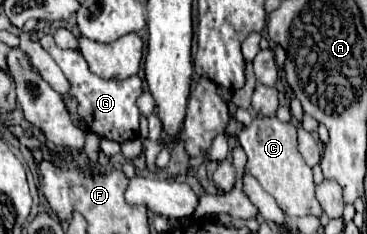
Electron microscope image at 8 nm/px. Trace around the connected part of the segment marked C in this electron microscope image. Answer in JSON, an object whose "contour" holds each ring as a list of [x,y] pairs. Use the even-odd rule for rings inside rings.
{"contour":[[[255,117],[249,127],[237,135],[241,147],[247,153],[245,173],[253,175],[261,187],[275,197],[279,207],[285,211],[287,217],[303,217],[315,215],[321,217],[323,209],[315,199],[315,185],[311,167],[303,161],[301,153],[297,151],[297,129],[291,123],[281,123],[277,117]]]}

